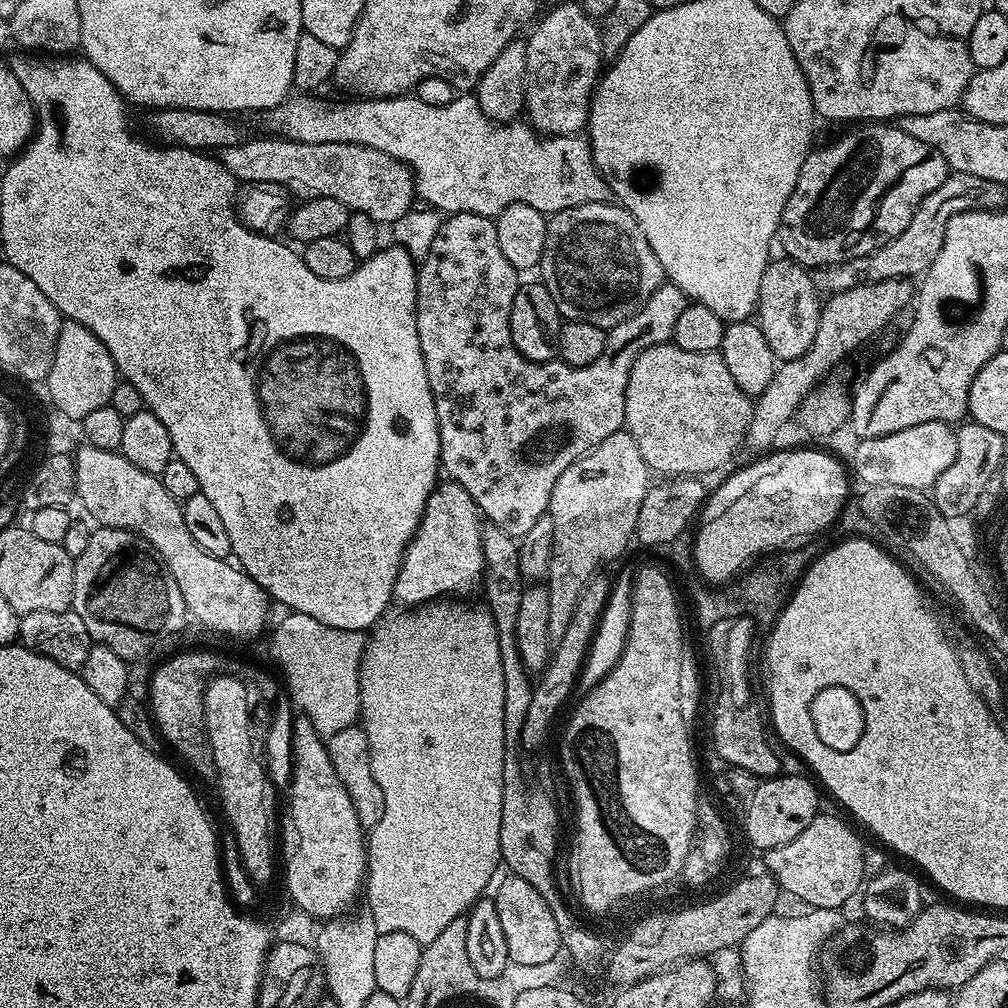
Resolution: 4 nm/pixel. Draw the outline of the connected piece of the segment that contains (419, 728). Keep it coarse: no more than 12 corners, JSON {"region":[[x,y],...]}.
{"region":[[487,607],[385,615],[360,720],[377,933],[434,942],[500,858]]}

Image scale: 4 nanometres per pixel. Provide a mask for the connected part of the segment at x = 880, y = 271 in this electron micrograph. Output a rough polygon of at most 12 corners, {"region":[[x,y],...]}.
{"region":[[961,172],[870,254],[811,273],[829,296],[923,275],[949,217],[1005,203],[1003,185]]}

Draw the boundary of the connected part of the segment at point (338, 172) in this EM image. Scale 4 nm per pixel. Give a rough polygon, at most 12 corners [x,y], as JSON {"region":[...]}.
{"region":[[263,138],[219,149],[237,181],[338,198],[391,226],[414,173],[370,146]]}

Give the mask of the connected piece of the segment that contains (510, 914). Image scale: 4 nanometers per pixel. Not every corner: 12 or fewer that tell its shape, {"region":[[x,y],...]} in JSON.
{"region":[[526,878],[495,885],[513,965],[540,968],[562,945],[546,898]]}

